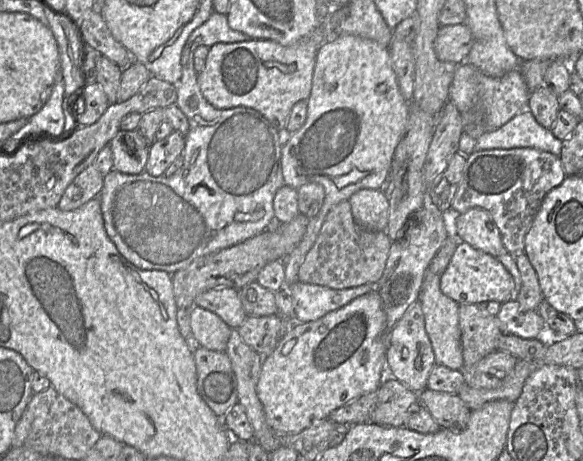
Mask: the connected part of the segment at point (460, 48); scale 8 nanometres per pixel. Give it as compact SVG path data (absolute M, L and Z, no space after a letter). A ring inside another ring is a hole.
M466 23L440 26L434 42L434 49L439 60L454 64L465 62L474 38Z

